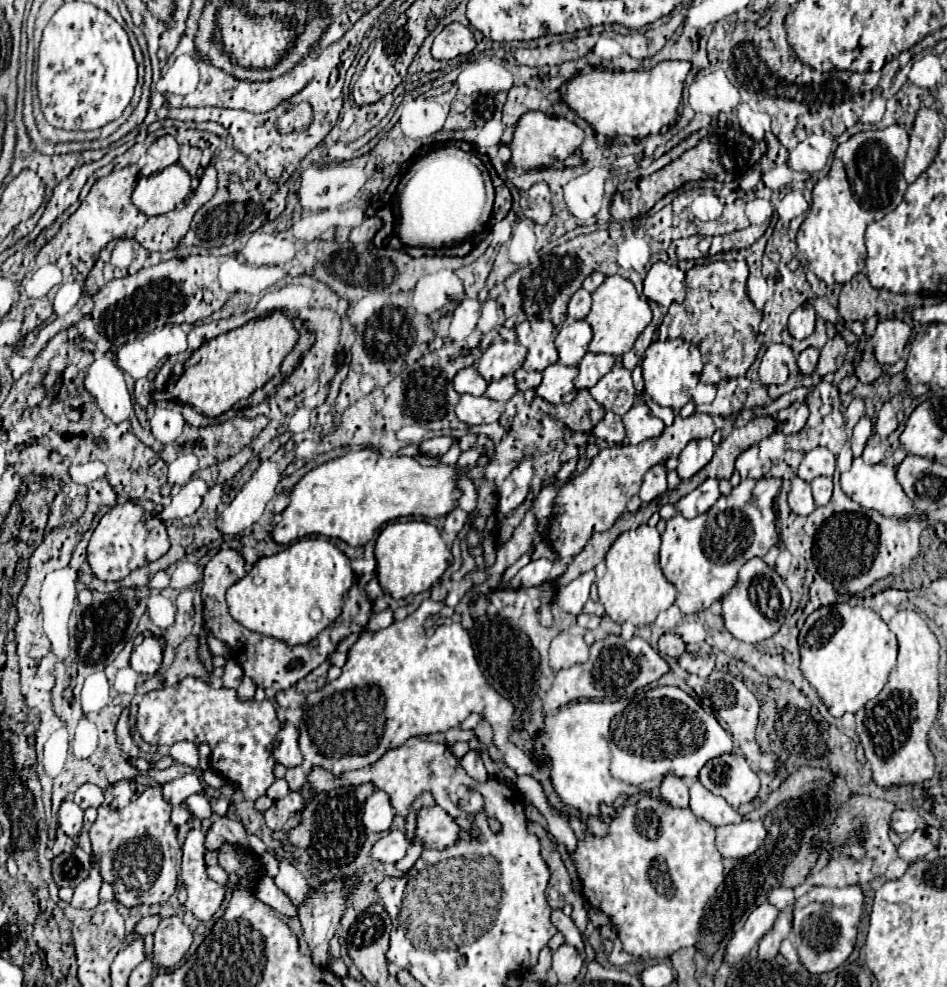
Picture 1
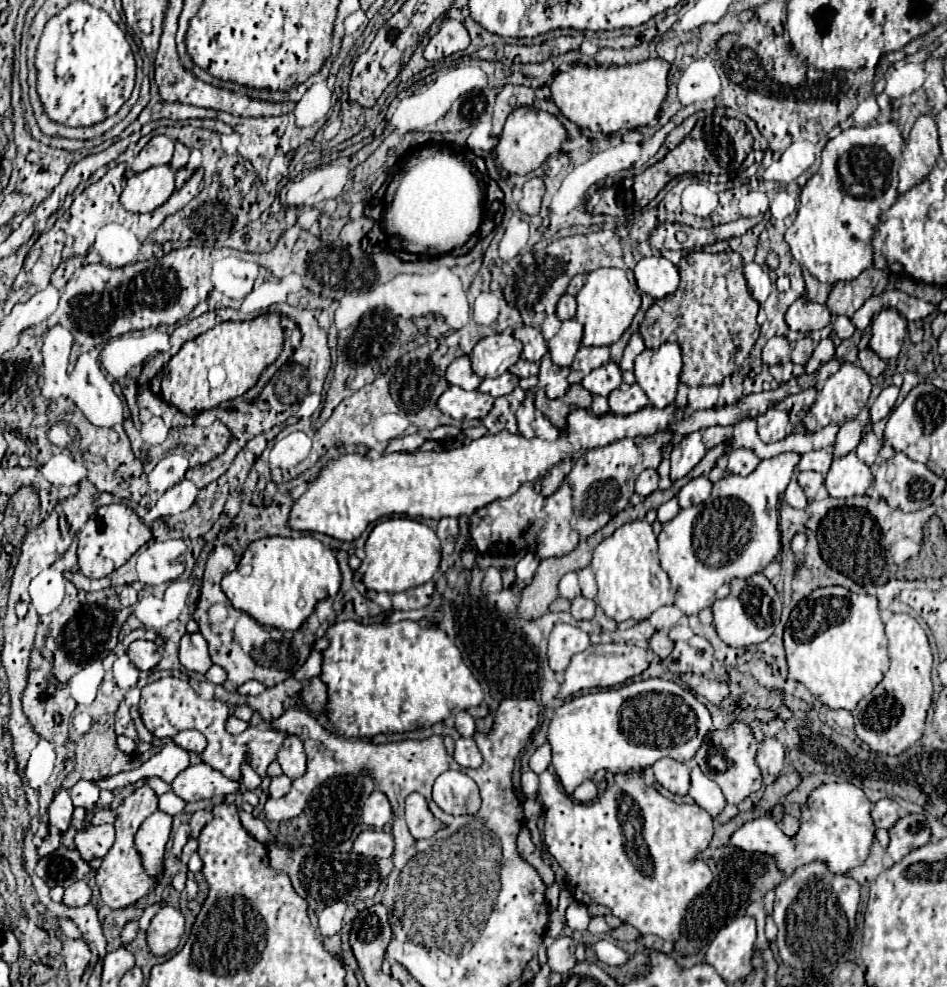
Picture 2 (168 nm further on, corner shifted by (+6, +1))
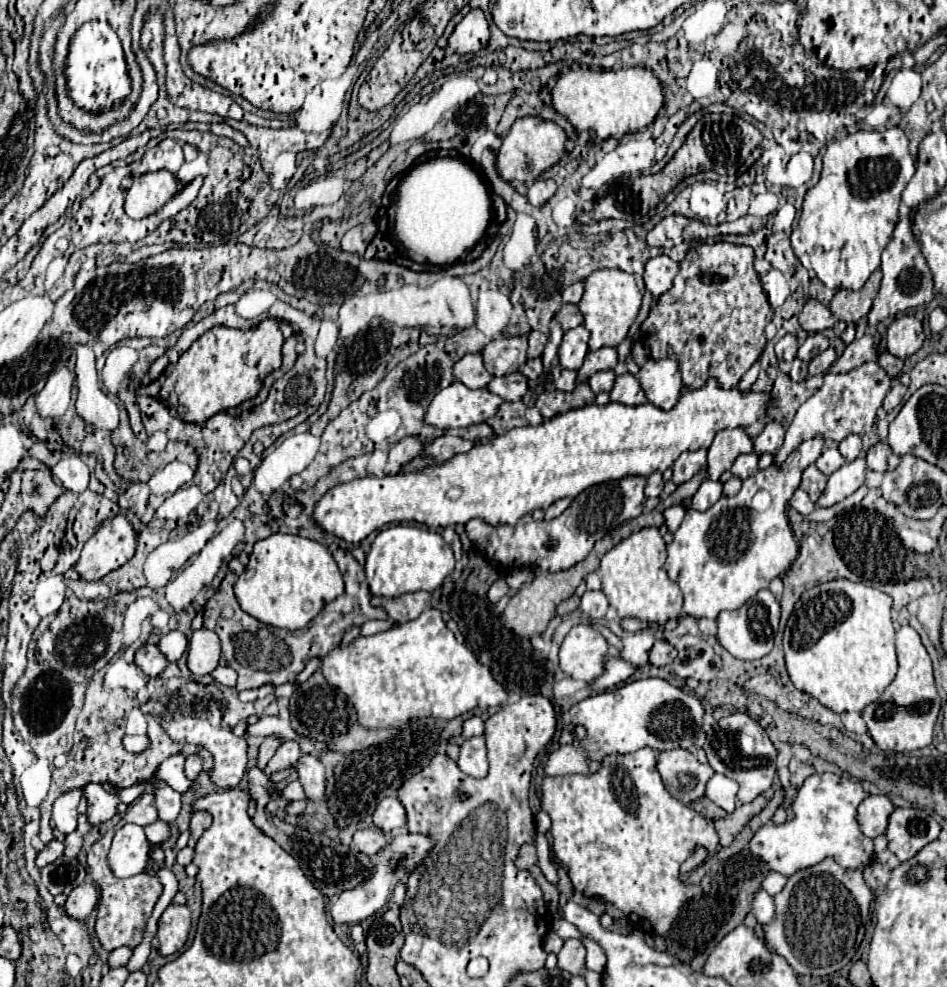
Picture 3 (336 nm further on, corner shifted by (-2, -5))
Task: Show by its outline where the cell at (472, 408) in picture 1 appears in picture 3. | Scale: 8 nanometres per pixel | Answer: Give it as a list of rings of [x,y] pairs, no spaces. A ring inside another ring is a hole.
[[[454,381],[450,387],[444,387],[434,395],[426,409],[424,423],[444,431],[472,427],[494,417],[502,403],[504,399],[488,389],[468,389],[464,383]]]

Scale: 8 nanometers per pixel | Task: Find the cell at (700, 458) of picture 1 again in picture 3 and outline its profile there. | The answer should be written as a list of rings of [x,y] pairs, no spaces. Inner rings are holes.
[[[686,451],[672,465],[672,481],[676,485],[692,479],[706,465],[706,451]]]

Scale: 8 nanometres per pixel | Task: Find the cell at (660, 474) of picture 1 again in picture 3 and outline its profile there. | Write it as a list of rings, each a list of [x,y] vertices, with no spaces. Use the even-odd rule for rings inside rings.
[[[654,471],[654,473],[648,477],[648,483],[646,483],[644,493],[646,493],[646,497],[660,497],[662,487],[664,487],[662,473],[660,473],[660,471]]]

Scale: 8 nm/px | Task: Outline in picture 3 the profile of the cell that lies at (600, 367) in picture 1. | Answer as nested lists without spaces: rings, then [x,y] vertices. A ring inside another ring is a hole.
[[[602,347],[598,351],[590,351],[584,359],[584,365],[578,369],[578,381],[586,381],[590,375],[598,371],[614,369],[616,363],[618,363],[618,357],[614,347]]]

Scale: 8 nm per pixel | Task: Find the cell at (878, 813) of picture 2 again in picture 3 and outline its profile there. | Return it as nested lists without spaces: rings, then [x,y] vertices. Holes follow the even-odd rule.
[[[868,795],[858,805],[858,823],[866,837],[878,837],[888,827],[890,811],[894,809],[892,801],[886,795]]]

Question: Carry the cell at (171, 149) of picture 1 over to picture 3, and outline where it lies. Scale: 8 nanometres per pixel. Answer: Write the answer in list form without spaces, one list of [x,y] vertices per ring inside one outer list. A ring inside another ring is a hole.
[[[164,139],[160,141],[156,147],[148,149],[138,165],[140,173],[152,173],[152,171],[160,171],[166,169],[170,173],[178,173],[178,169],[184,163],[184,155],[182,155],[182,143],[178,139]]]

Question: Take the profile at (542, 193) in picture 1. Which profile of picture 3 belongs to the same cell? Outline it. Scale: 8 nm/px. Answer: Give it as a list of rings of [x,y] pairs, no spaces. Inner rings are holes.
[[[536,179],[528,189],[528,201],[534,207],[542,207],[556,193],[556,183],[552,179]]]

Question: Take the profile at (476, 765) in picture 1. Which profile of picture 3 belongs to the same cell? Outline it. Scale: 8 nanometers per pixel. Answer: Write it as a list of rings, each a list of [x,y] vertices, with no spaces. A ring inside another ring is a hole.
[[[470,737],[460,745],[460,759],[458,767],[472,775],[472,777],[484,777],[488,773],[488,761],[486,761],[486,745],[484,737]]]

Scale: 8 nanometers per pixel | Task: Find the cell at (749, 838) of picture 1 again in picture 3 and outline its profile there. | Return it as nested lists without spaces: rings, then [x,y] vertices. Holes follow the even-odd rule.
[[[814,773],[806,777],[798,789],[798,797],[792,803],[794,819],[782,825],[768,823],[760,827],[750,841],[750,851],[762,857],[772,871],[778,871],[786,877],[800,869],[812,867],[826,857],[832,857],[844,869],[864,869],[872,863],[874,853],[872,839],[862,835],[856,821],[856,809],[864,797],[866,791],[862,785],[850,781],[848,777]]]

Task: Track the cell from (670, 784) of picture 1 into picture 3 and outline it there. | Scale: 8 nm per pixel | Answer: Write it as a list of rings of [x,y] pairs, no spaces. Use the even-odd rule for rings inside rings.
[[[674,749],[658,753],[658,771],[672,797],[684,805],[704,797],[706,783],[714,769],[708,763],[700,763],[692,751]]]

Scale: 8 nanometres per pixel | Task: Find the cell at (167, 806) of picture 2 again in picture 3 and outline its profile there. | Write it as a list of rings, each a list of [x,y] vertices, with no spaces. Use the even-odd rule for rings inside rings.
[[[156,779],[156,783],[154,783],[154,805],[158,811],[158,819],[164,823],[172,823],[180,813],[180,793],[176,793],[164,781]]]

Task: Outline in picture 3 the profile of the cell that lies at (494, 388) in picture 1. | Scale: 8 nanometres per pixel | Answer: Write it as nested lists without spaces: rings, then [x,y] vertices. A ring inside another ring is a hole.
[[[520,371],[504,375],[504,377],[494,377],[488,383],[488,391],[500,395],[504,401],[518,401],[528,391],[528,379]]]

